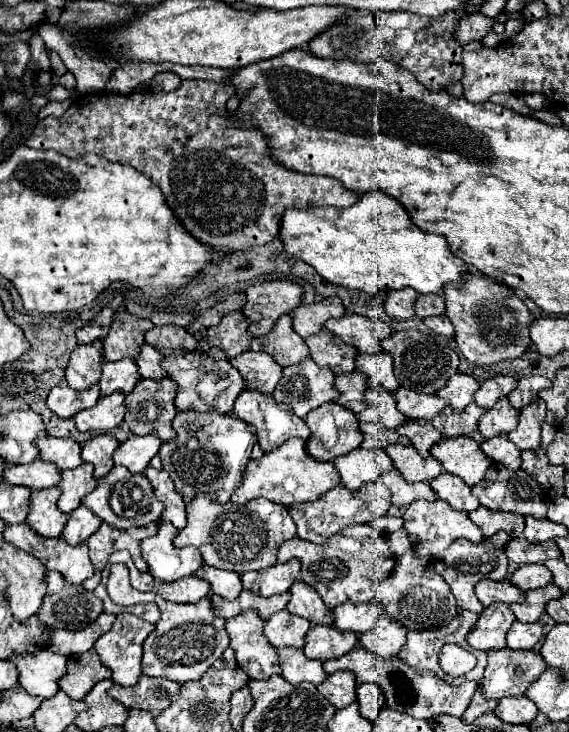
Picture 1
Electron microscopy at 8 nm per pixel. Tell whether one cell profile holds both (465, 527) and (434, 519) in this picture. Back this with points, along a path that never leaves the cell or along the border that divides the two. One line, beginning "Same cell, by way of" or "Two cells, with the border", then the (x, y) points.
Same cell, by way of (455, 528)

